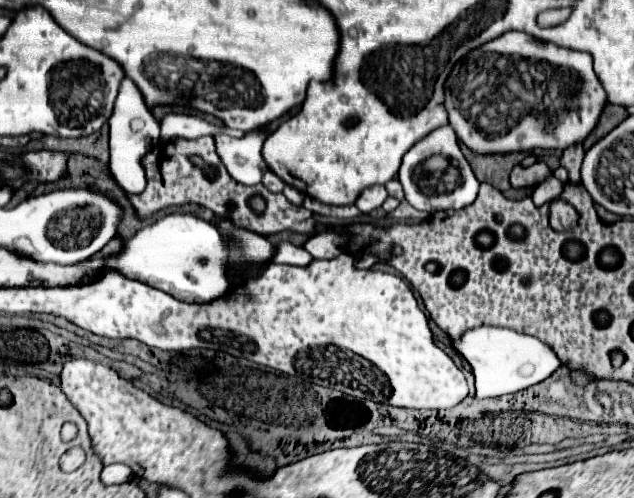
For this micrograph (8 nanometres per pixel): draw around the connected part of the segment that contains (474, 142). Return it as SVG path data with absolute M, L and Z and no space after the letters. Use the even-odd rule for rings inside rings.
M508 31L470 51L460 59L460 67L454 67L450 75L450 91L446 89L444 93L444 107L456 137L478 155L536 149L564 151L570 145L582 143L594 131L606 103L608 95L594 73L590 53L544 43L522 31Z

